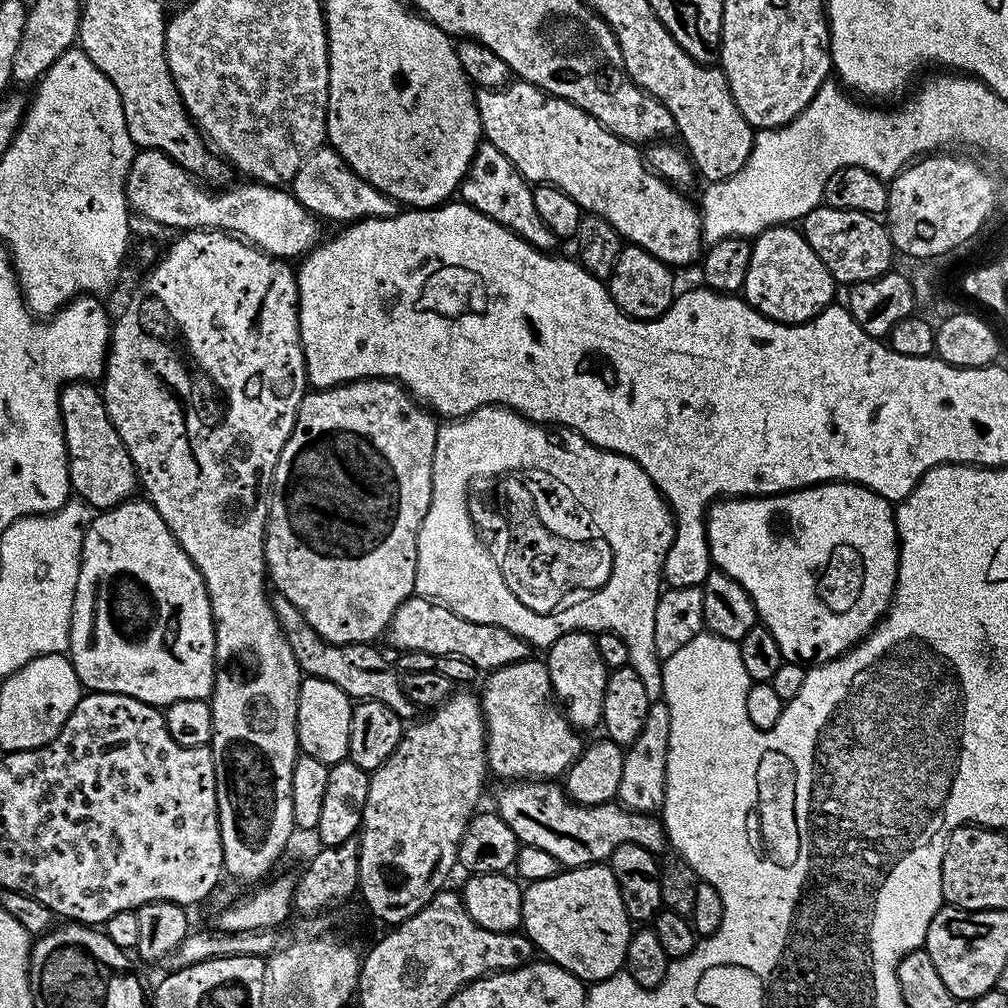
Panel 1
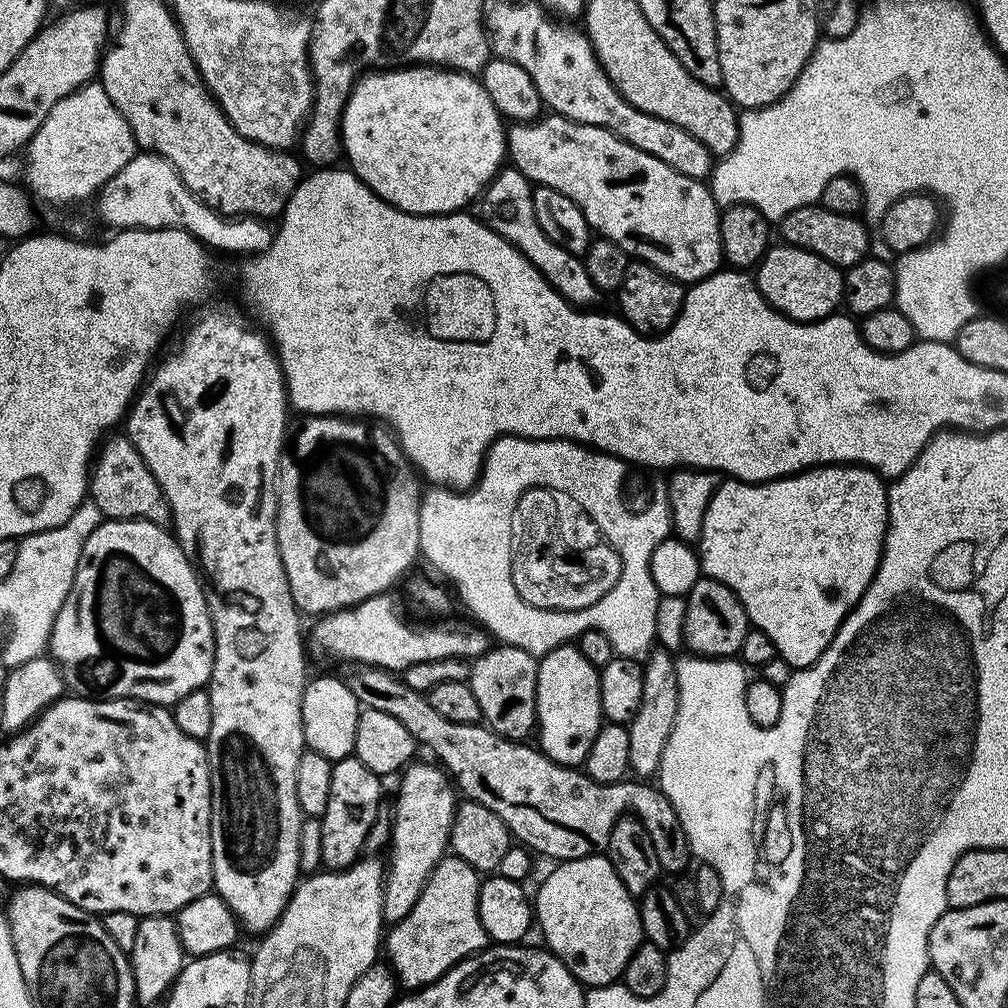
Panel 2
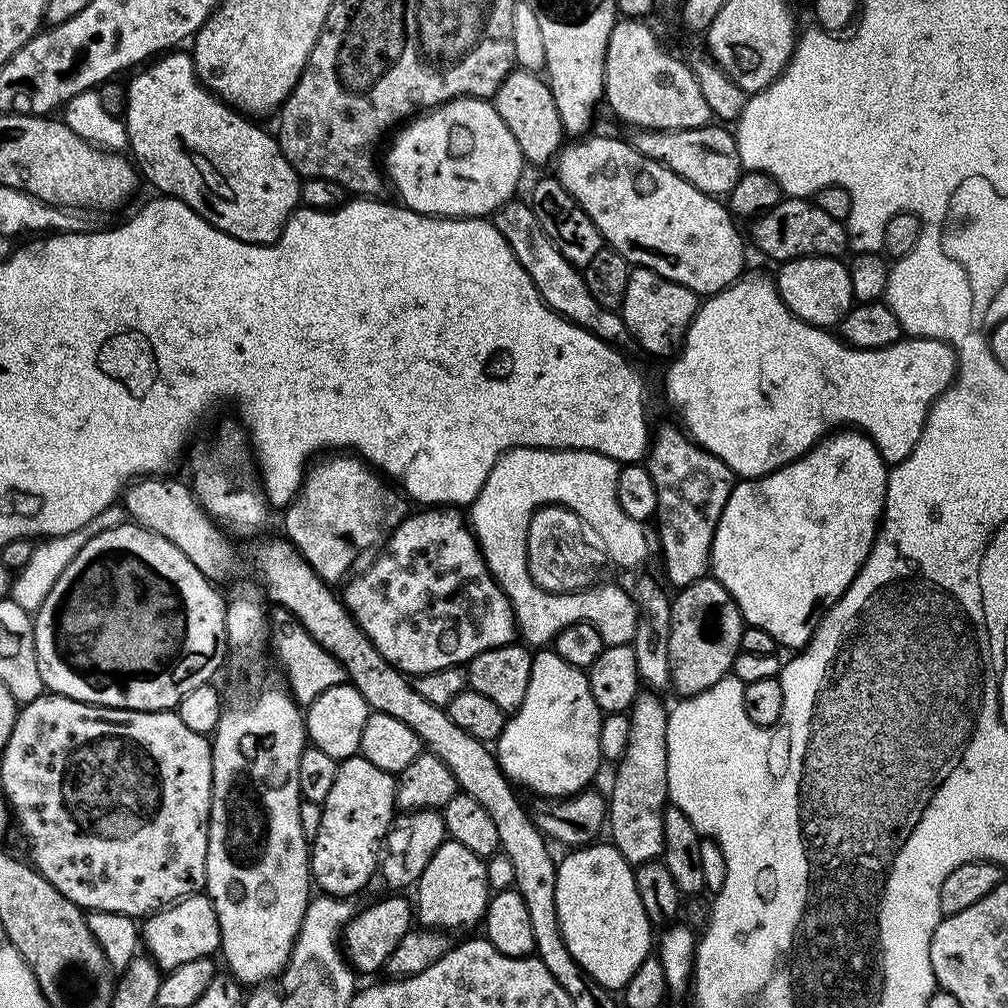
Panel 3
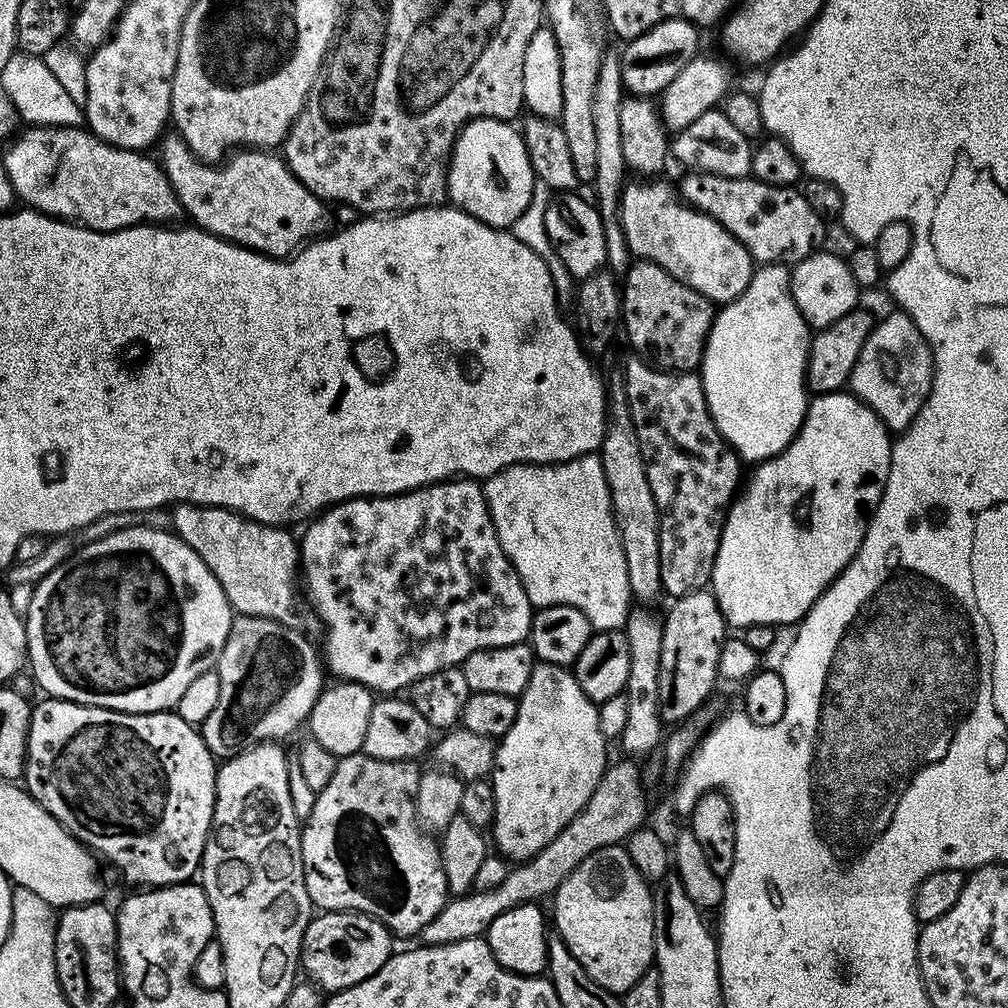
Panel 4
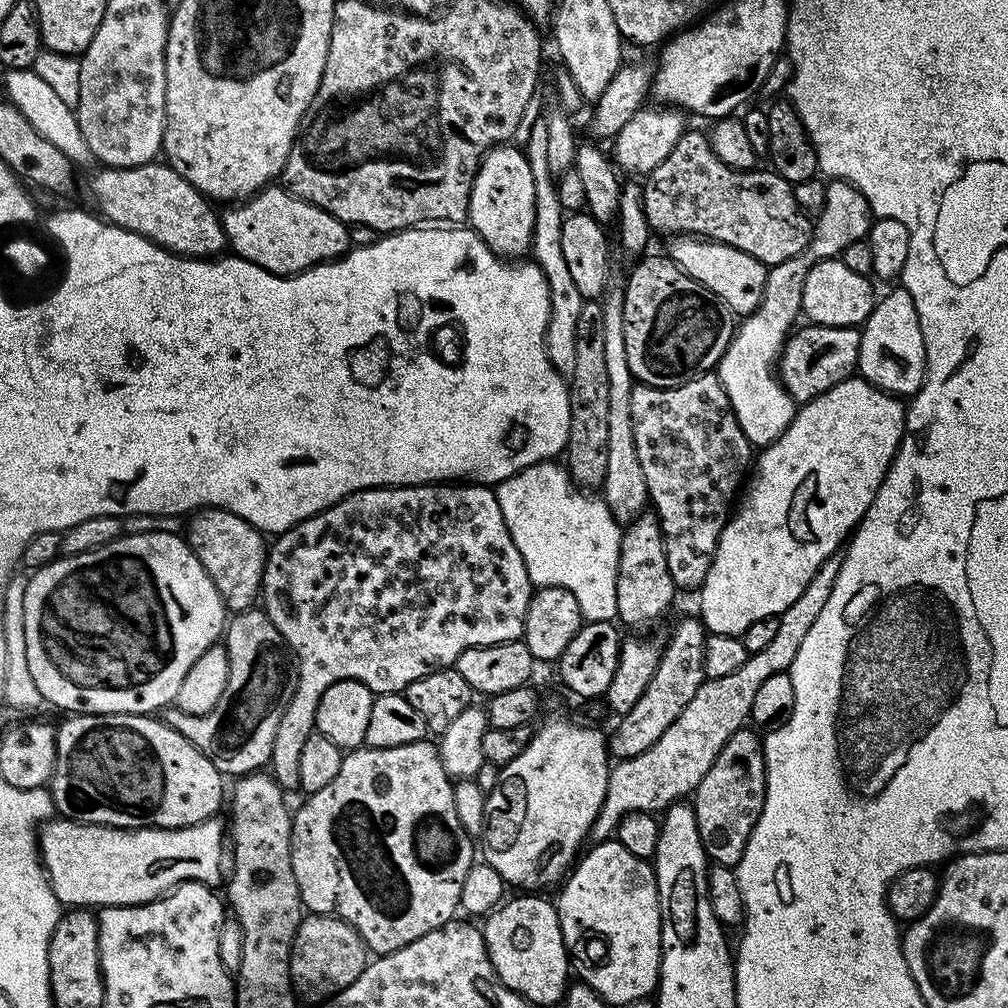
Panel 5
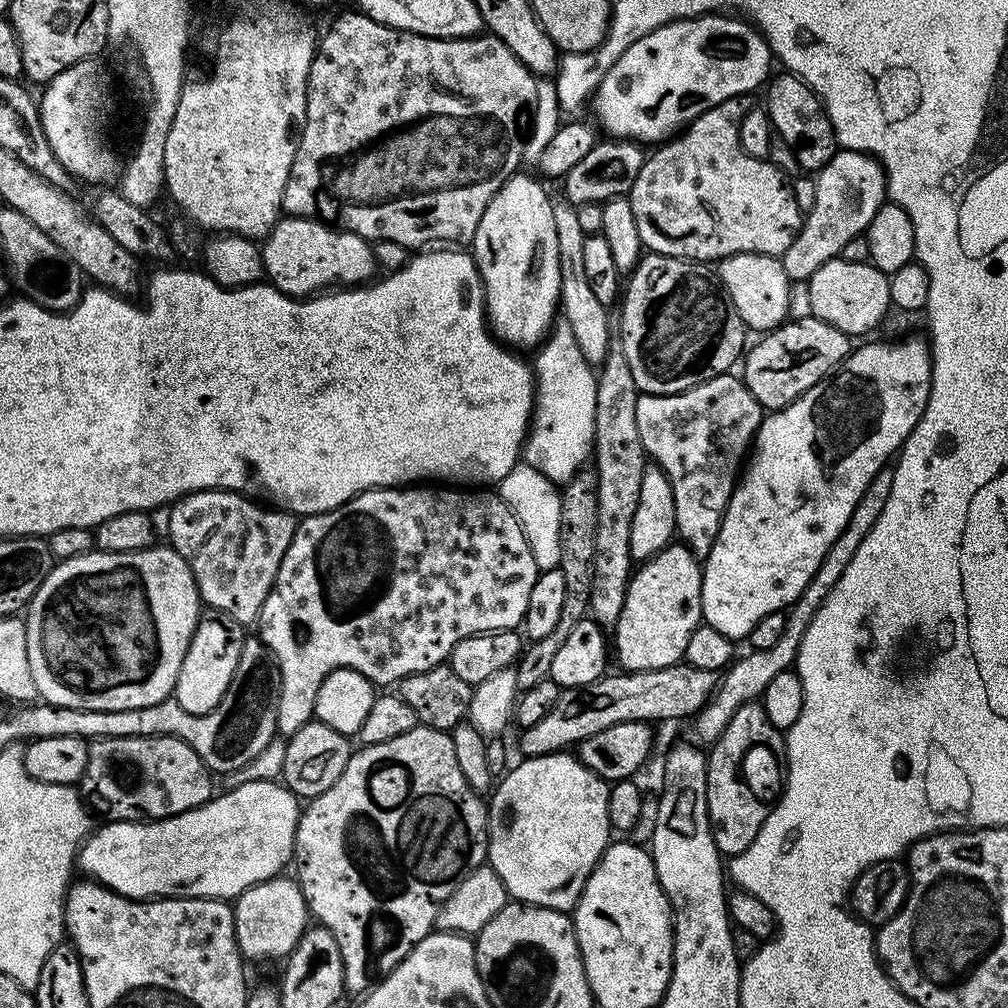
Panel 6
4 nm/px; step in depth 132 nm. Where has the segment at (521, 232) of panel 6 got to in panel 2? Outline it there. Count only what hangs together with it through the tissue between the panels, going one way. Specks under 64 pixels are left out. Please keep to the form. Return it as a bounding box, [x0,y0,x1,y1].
[340,66,506,216]

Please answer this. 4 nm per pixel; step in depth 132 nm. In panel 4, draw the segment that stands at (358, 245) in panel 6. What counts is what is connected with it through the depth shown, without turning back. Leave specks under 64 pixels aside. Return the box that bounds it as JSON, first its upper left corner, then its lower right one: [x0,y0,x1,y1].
[158,135,325,258]

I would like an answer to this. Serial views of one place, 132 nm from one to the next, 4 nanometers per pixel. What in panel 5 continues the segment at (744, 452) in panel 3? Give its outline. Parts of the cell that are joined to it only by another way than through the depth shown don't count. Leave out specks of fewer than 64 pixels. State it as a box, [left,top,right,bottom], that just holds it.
[718,180,928,446]

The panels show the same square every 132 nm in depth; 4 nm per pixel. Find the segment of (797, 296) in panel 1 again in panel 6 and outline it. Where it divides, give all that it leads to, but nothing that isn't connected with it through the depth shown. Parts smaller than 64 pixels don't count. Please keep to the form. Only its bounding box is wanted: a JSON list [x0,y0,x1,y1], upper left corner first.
[806,259,893,338]

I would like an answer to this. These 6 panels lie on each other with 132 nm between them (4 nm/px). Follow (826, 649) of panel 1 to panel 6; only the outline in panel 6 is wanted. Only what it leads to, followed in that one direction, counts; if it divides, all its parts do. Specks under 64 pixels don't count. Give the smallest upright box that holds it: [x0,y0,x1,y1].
[702,336,932,642]

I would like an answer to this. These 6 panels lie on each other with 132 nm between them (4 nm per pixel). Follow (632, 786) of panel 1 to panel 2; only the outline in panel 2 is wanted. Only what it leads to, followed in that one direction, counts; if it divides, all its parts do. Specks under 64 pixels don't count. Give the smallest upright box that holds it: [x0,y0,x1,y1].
[626,646,682,778]

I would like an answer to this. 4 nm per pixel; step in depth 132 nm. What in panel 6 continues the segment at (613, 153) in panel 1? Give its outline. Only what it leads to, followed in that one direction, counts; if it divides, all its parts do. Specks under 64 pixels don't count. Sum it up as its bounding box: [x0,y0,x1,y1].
[718,254,793,334]

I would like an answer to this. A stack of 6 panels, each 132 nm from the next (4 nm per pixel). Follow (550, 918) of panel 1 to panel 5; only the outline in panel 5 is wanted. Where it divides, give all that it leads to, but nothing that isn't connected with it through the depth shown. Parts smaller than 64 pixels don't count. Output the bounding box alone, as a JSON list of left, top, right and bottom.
[554,838,660,1006]

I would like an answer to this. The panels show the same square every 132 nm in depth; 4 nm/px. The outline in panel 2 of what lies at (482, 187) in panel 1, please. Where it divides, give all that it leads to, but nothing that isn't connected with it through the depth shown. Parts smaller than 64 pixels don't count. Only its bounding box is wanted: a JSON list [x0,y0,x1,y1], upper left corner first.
[474,166,602,310]

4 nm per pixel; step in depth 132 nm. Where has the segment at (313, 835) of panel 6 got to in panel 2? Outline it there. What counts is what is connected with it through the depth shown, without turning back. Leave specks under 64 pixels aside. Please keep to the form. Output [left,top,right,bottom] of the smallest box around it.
[320,755,382,870]

